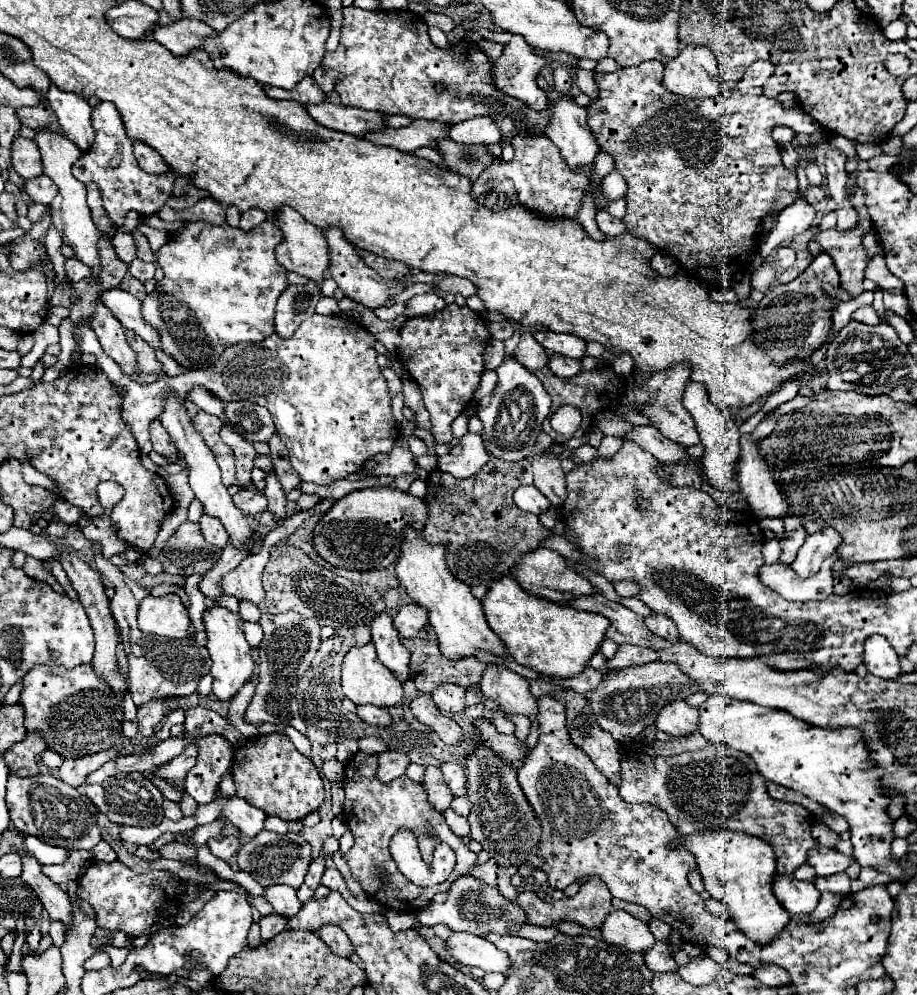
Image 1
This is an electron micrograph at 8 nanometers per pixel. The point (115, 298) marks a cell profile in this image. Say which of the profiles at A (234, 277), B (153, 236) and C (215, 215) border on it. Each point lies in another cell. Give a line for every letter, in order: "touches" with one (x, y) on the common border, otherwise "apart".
A: touches (151, 326)
B: apart
C: apart

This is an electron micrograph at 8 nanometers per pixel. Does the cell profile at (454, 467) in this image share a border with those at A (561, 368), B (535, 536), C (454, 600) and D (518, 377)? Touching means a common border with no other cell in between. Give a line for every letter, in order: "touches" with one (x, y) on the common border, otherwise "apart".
A: apart
B: touches (465, 477)
C: apart
D: touches (485, 445)

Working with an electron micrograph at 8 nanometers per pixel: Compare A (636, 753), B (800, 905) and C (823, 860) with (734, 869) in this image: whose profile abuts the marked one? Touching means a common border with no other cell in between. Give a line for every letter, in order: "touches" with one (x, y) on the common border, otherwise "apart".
A: touches (743, 834)
B: touches (778, 898)
C: apart

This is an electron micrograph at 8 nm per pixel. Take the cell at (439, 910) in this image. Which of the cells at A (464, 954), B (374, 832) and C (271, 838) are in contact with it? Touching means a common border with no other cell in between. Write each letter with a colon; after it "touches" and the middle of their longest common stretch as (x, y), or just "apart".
A: touches (469, 932)
B: touches (454, 881)
C: apart

